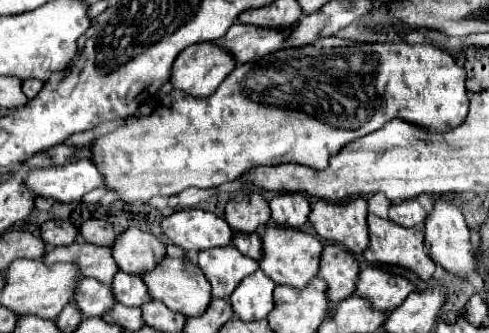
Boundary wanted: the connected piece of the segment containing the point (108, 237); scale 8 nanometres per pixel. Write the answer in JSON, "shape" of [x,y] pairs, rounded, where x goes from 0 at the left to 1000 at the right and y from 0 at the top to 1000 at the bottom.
{"shape":[[[176,661],[160,679],[160,703],[172,727],[196,733],[196,739],[225,739],[233,727],[233,691],[213,661]]]}

